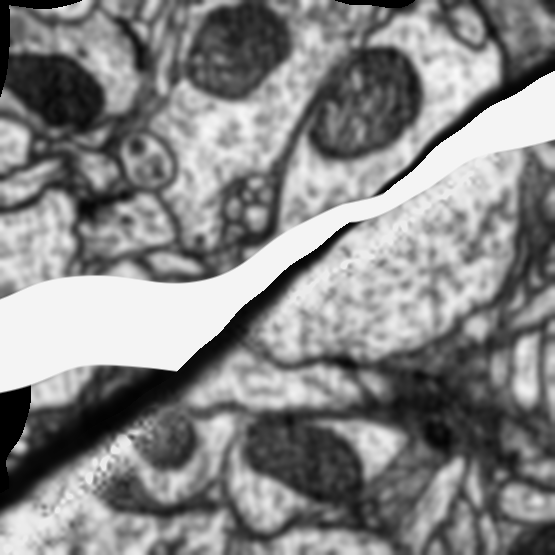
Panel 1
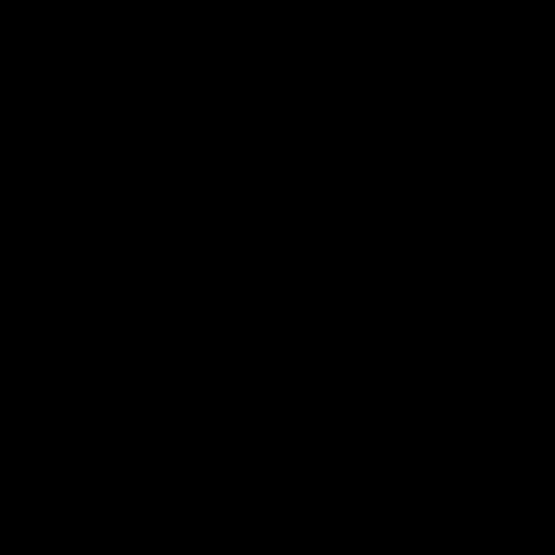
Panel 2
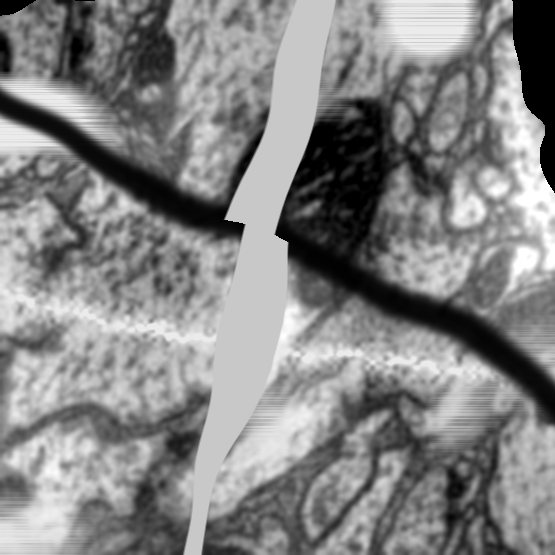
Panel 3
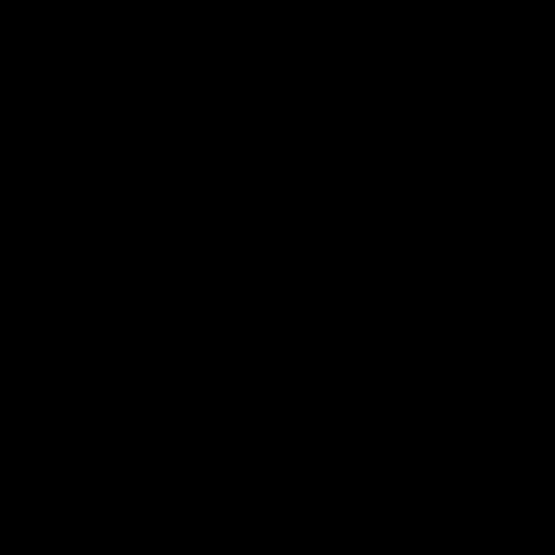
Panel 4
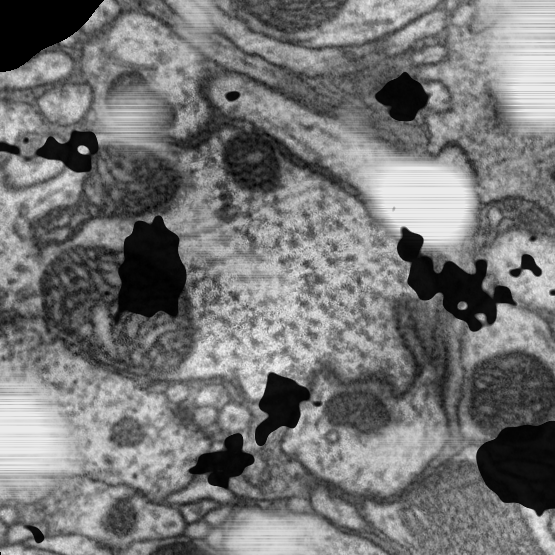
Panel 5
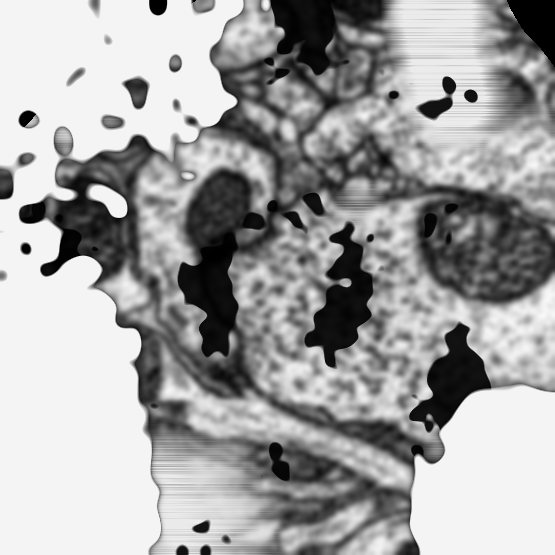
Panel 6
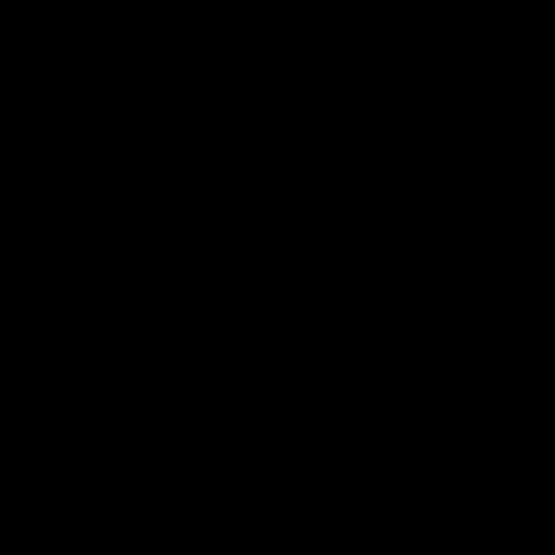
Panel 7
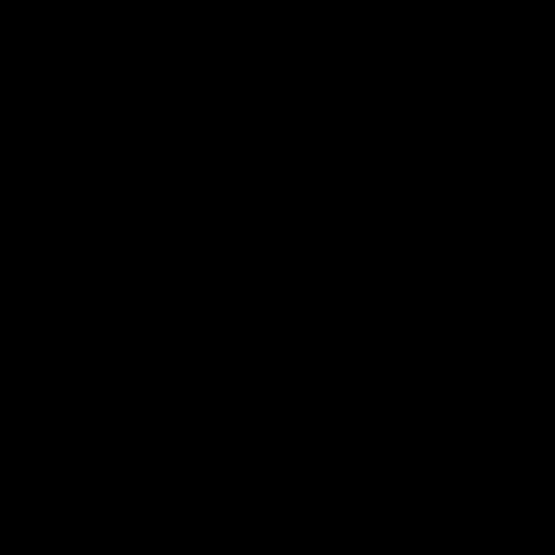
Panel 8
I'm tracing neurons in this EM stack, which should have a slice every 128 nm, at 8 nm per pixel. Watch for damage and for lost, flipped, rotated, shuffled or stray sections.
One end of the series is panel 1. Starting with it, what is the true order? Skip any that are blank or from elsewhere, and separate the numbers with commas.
1, 6, 5, 3

